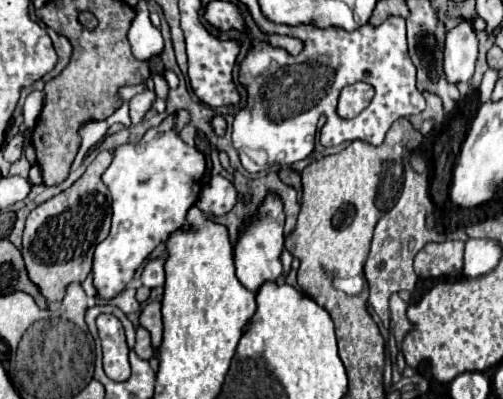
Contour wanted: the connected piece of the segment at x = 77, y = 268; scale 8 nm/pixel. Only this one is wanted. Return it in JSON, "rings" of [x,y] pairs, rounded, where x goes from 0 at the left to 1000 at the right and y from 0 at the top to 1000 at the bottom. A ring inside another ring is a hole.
{"rings":[[[213,376],[197,381],[169,436],[137,476],[74,516],[54,546],[42,637],[50,647],[58,697],[78,717],[97,762],[117,762],[141,707],[165,707],[173,697],[189,617],[217,586],[221,491],[213,466],[201,456],[201,441],[217,421],[221,401],[225,391]]]}

